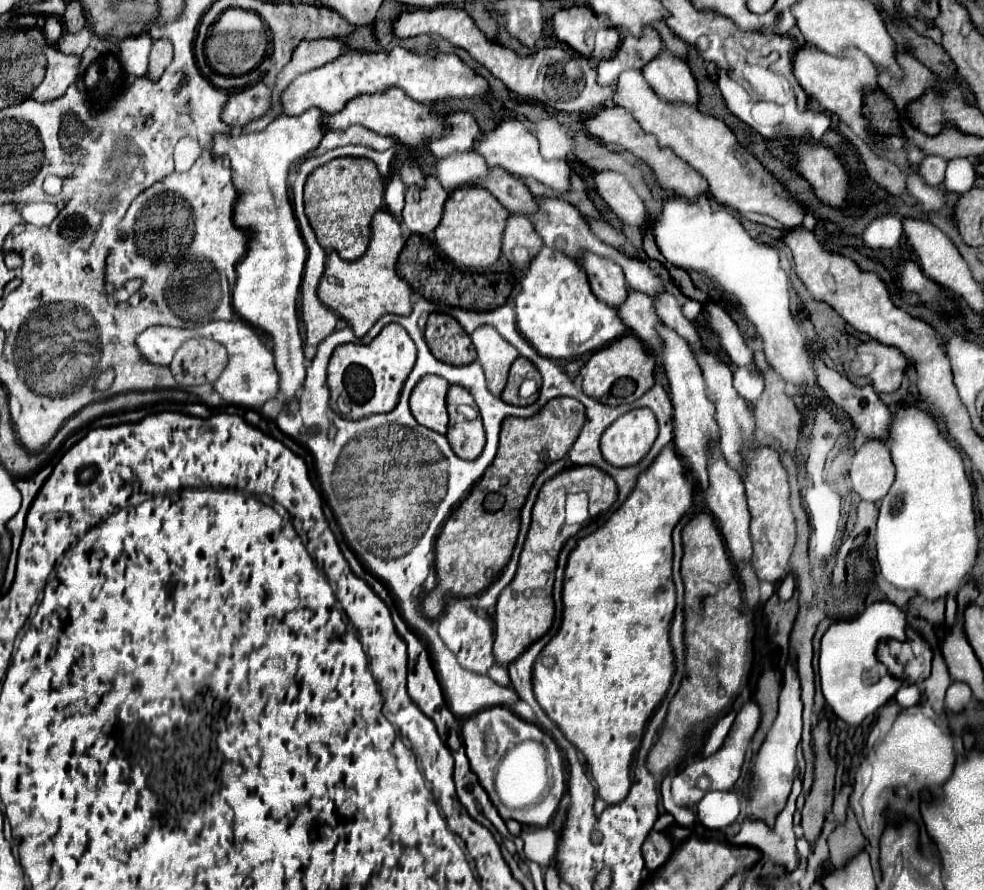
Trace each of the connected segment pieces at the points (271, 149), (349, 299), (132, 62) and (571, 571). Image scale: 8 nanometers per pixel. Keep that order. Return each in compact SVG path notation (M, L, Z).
M308 109L298 117L276 117L266 129L254 133L216 135L212 143L214 157L226 157L232 167L232 181L240 197L234 209L234 223L248 231L248 253L238 263L238 279L234 287L234 311L254 327L266 331L274 341L274 359L280 373L280 391L286 401L300 391L306 367L302 353L302 337L298 331L296 299L306 263L306 245L298 231L292 205L288 201L288 173L296 159L318 147L326 133L322 125L324 113Z
M378 211L372 219L372 239L366 249L366 253L356 261L344 261L344 259L328 259L328 273L322 275L318 285L318 299L338 313L342 319L348 321L348 325L354 329L356 337L364 337L372 325L386 313L396 315L410 315L412 313L412 289L406 281L402 281L396 273L396 261L406 243L404 231L400 227L400 221L388 213Z
M148 33L122 39L120 41L120 65L124 67L124 71L134 73L136 77L146 75L150 47L152 47L152 39Z
M666 447L658 459L640 475L636 491L632 491L632 495L628 497L628 501L606 521L606 525L602 525L598 531L594 531L592 535L584 537L578 541L578 547L570 553L568 565L566 565L566 575L564 575L564 615L562 615L562 625L558 635L544 647L544 651L540 653L536 667L534 667L534 695L538 699L538 703L544 707L546 715L558 723L558 727L564 731L564 735L578 747L578 751L586 757L588 769L598 785L598 797L602 801L606 801L608 805L620 803L632 785L630 779L630 765L632 765L632 757L634 751L640 747L642 737L644 737L644 729L646 729L646 721L652 717L654 709L658 707L658 703L662 701L662 697L666 695L668 687L670 687L670 679L676 671L674 667L674 651L670 645L670 623L674 617L674 609L676 609L676 591L674 591L674 583L672 583L672 529L676 527L676 523L682 519L682 515L692 507L692 495L694 495L694 487L696 487L696 479L690 475L690 471L686 469L686 463L682 461L682 457L676 453L674 447Z

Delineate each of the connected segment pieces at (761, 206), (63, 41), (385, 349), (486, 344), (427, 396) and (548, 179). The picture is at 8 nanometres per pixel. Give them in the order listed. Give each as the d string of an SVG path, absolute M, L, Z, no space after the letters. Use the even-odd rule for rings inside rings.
M628 69L620 73L614 85L612 101L614 105L630 111L632 117L640 123L640 127L646 133L652 133L662 147L670 147L680 159L692 165L708 181L712 197L724 207L732 207L738 213L756 211L762 215L770 215L786 229L802 225L804 213L800 205L784 191L784 185L778 183L778 179L772 177L772 173L768 173L758 163L754 155L750 155L744 147L738 145L732 129L724 121L712 115L702 115L696 105L668 103L660 99L638 69ZM736 151L746 157L746 165L736 159Z
M84 27L82 31L78 31L78 35L74 33L62 33L62 37L56 41L56 47L64 53L72 53L72 55L82 55L84 49L88 47L92 37L92 31L88 27Z
M386 325L380 335L368 345L346 343L336 347L328 365L330 403L336 409L336 401L342 397L350 405L350 419L362 419L374 413L388 413L398 405L400 391L416 363L416 345L400 325Z
M488 325L478 327L470 335L470 339L478 351L478 361L484 367L488 389L494 395L500 395L502 389L506 387L508 369L514 363L514 359L520 357L520 353L494 327L488 327Z
M426 375L420 379L412 391L410 409L416 421L436 433L446 433L448 411L446 411L446 393L450 383L438 375Z
M504 117L490 133L484 133L484 137L474 145L476 151L486 159L488 167L502 167L510 175L516 177L534 177L536 181L544 183L546 187L552 187L554 191L568 191L570 189L570 167L566 161L558 159L544 159L538 151L538 143L534 135L526 129L526 125L516 117Z

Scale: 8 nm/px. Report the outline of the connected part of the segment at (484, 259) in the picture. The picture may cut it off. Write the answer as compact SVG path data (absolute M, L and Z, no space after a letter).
M478 187L458 189L446 203L444 219L434 231L436 243L442 253L458 267L490 267L502 255L502 235L510 211L498 203L498 199Z

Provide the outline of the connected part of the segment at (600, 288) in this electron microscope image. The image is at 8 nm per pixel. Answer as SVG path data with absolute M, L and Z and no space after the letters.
M586 253L582 259L582 267L588 273L592 291L610 307L618 307L626 295L628 285L624 279L624 273L620 271L620 265L616 265L612 259Z

